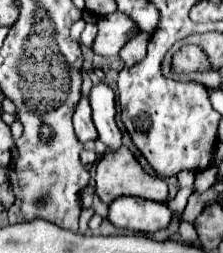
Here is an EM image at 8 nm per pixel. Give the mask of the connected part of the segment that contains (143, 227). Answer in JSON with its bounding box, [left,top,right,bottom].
[108,195,172,233]

